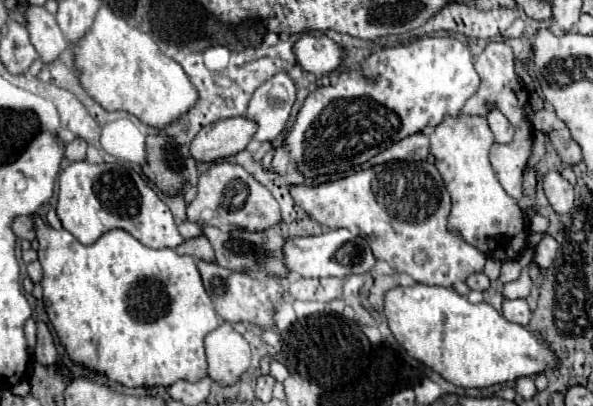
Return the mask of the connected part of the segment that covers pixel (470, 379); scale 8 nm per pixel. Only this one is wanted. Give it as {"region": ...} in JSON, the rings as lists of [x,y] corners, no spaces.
{"region":[[[410,285],[410,287],[394,287],[384,295],[384,317],[396,341],[406,349],[406,353],[426,367],[440,373],[446,381],[460,387],[490,387],[496,383],[516,381],[522,375],[542,373],[546,367],[556,365],[554,353],[550,353],[548,345],[540,335],[530,333],[526,327],[506,321],[492,305],[488,303],[470,303],[464,295],[458,295],[448,287],[434,285]]]}

